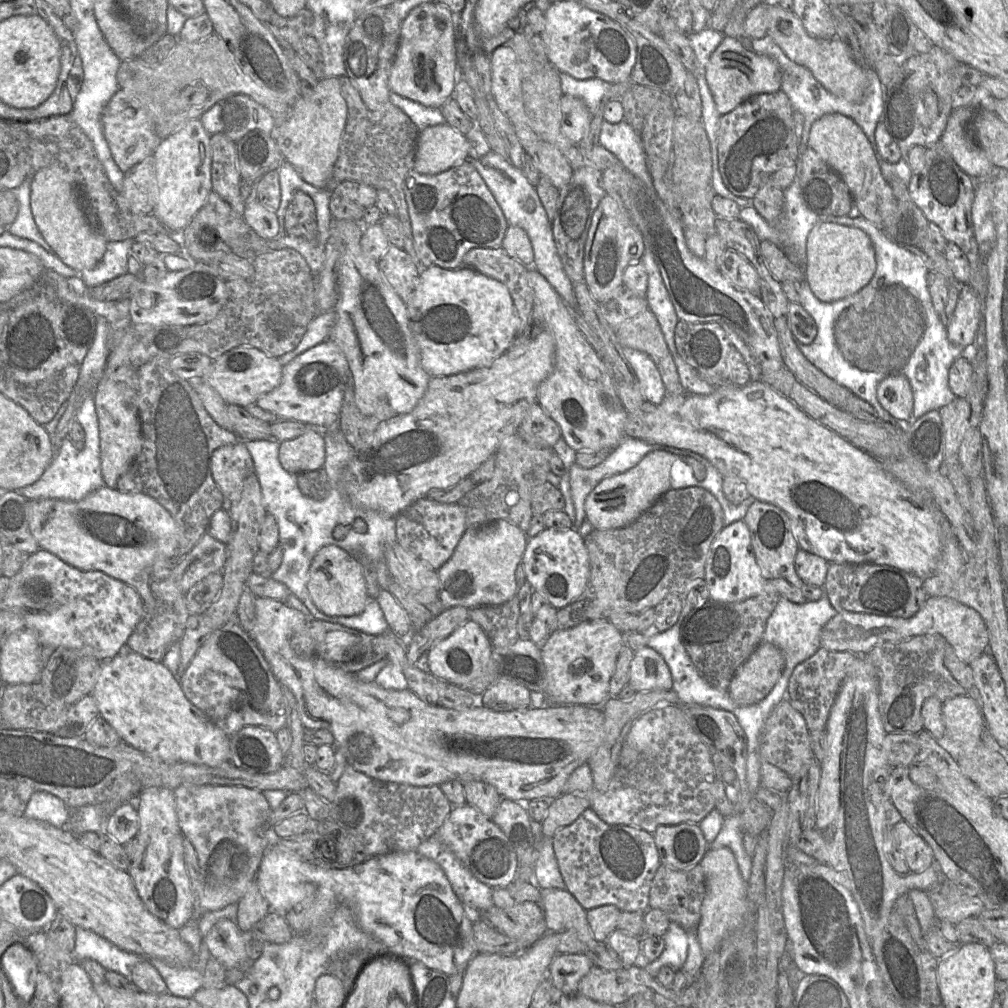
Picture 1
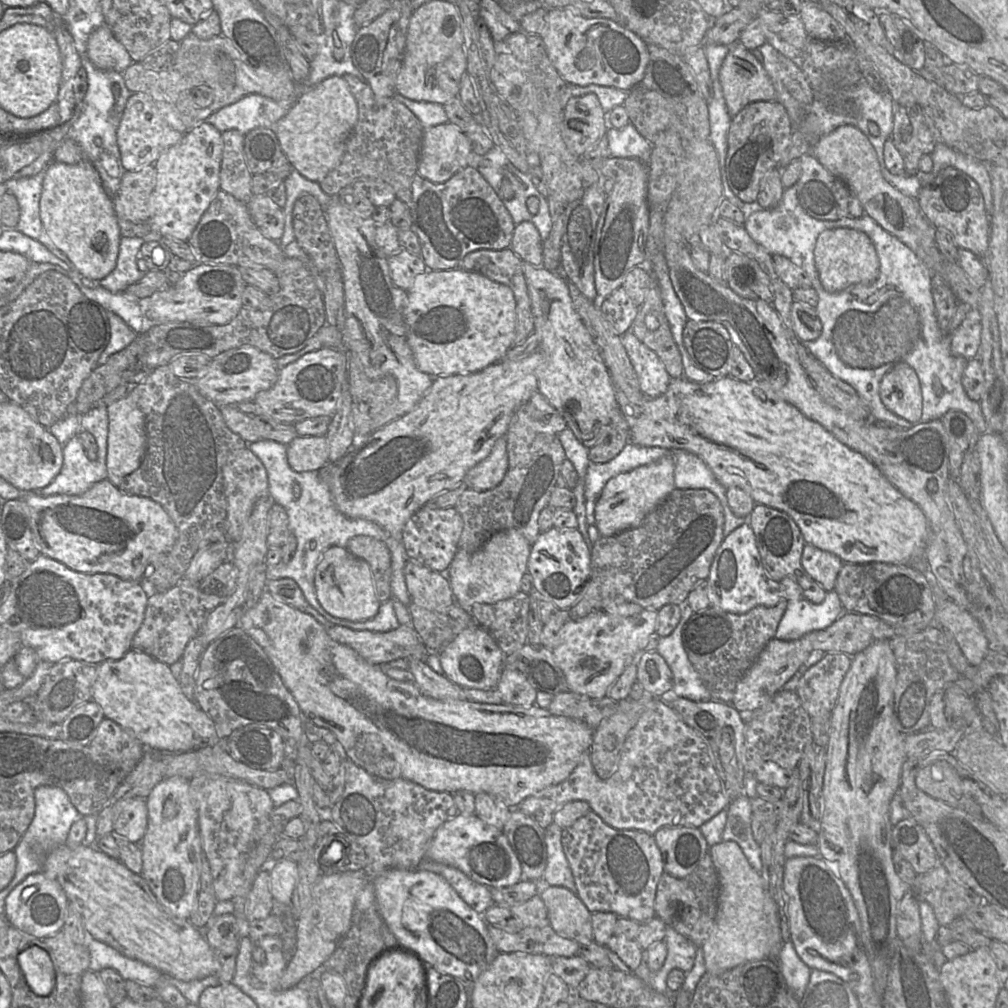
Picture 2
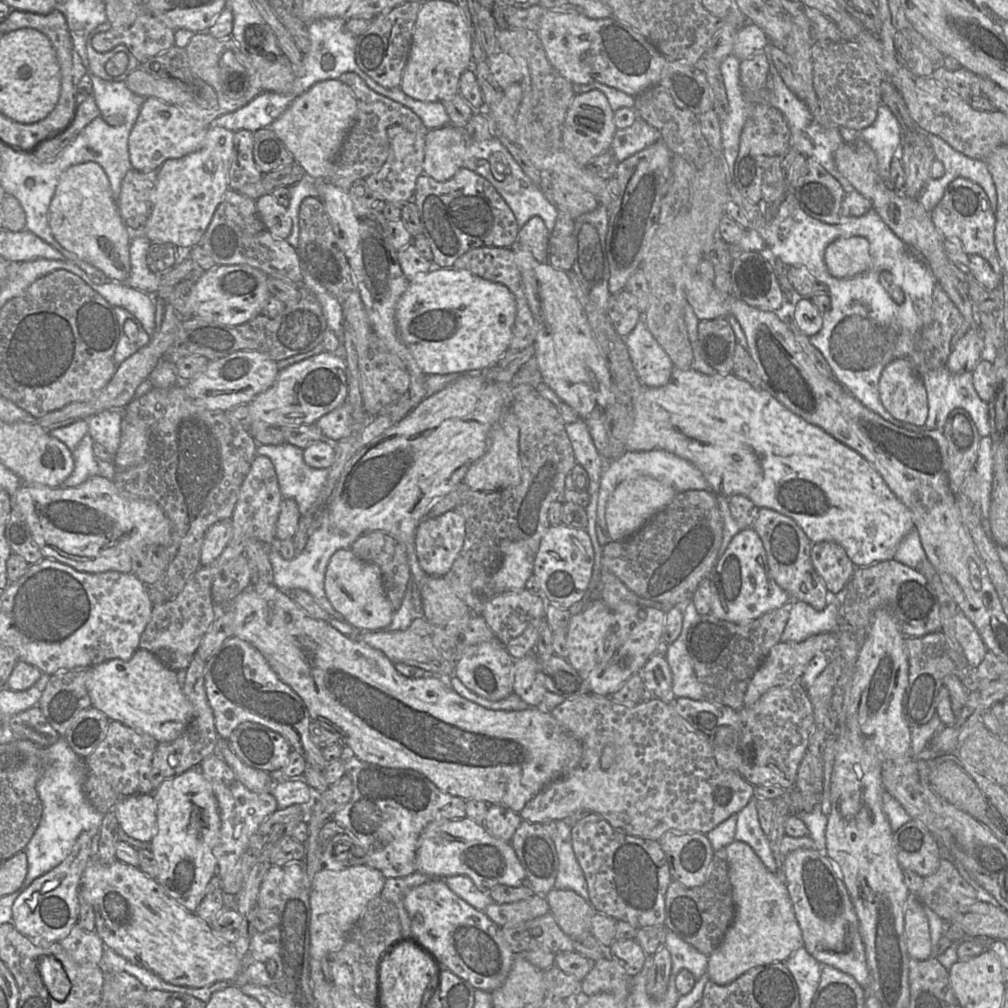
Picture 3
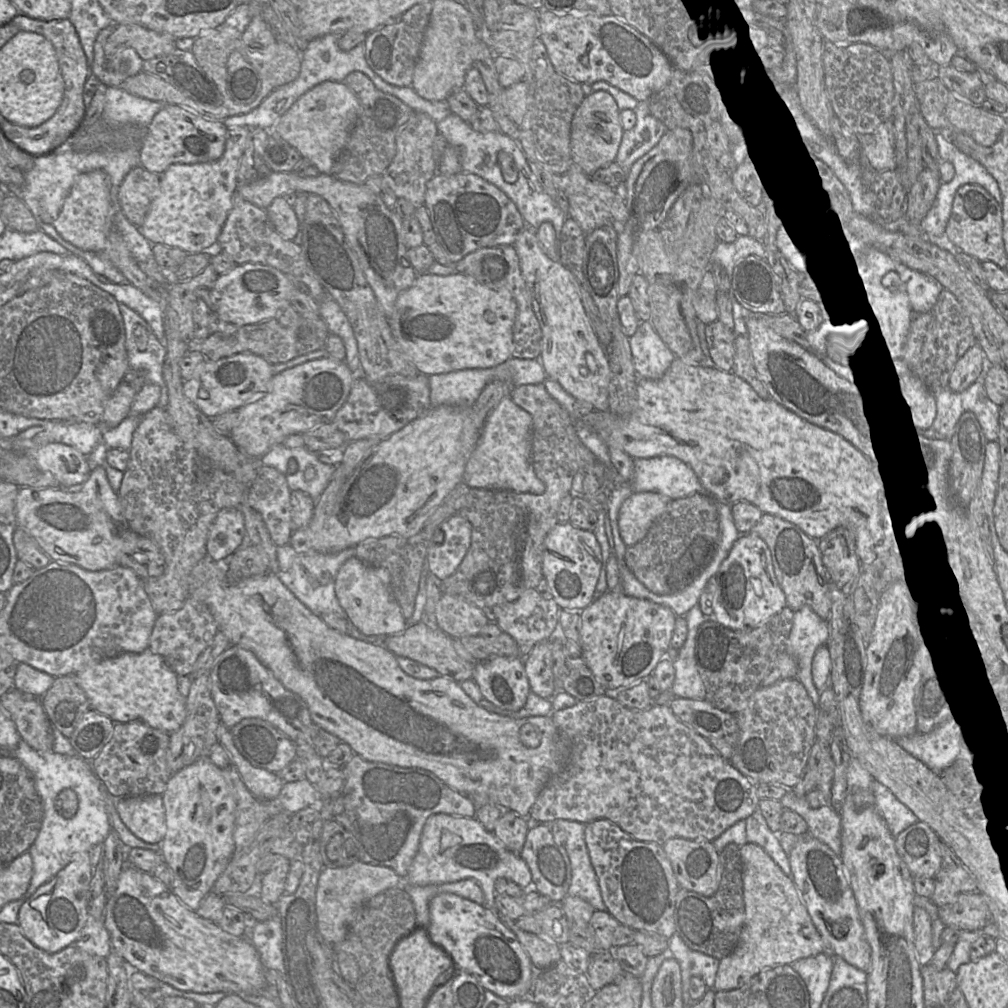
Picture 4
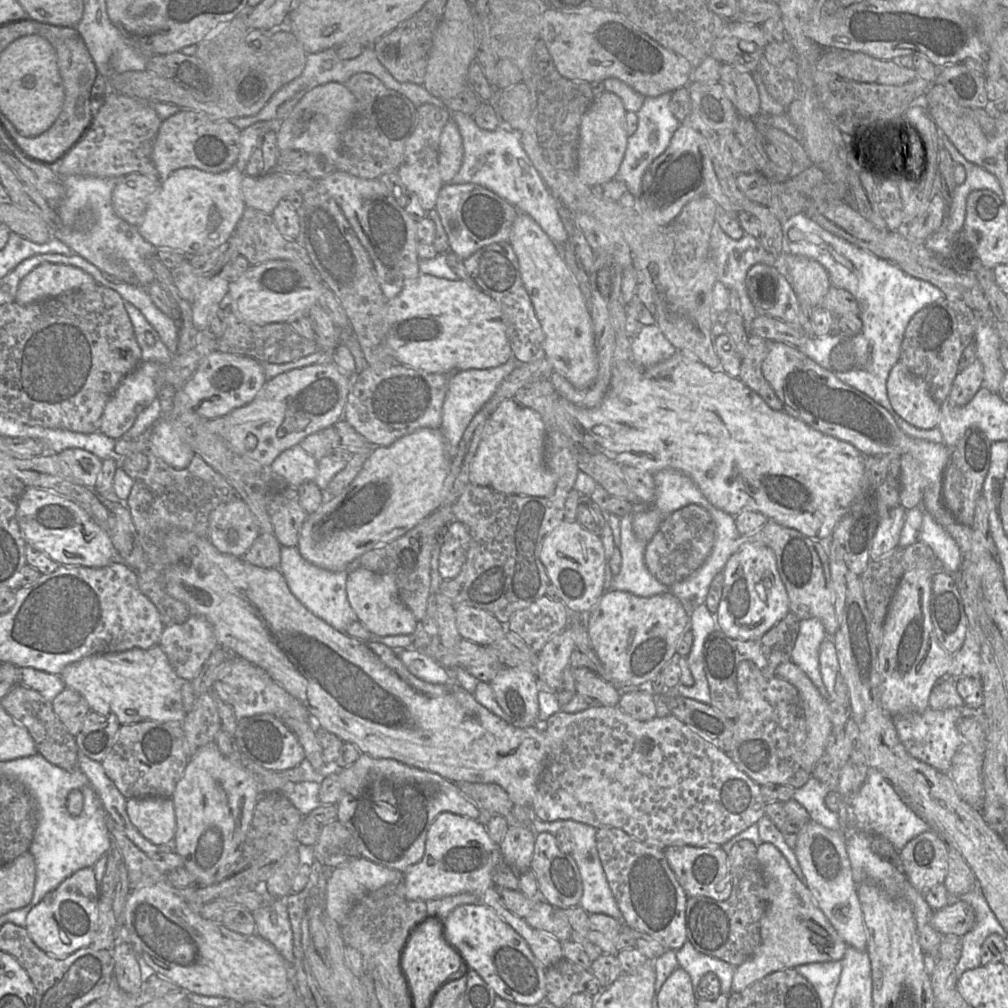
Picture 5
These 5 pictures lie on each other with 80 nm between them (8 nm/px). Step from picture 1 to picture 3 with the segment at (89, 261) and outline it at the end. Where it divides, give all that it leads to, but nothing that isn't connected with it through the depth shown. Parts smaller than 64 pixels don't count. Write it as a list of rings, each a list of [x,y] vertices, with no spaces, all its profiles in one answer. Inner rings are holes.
[[[85,162],[61,174],[49,206],[48,220],[53,236],[63,248],[102,271],[111,281],[126,281],[131,270],[131,233],[125,229],[109,179],[100,165]]]

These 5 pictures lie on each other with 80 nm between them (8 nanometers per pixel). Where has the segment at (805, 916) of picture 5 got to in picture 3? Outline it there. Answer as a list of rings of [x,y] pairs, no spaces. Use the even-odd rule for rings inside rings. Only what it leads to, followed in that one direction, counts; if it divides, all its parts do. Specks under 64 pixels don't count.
[[[744,842],[730,843],[726,846],[725,852],[735,915],[721,944],[708,956],[706,974],[712,982],[718,985],[730,984],[752,968],[774,962],[783,963],[794,951],[803,947],[802,932],[794,914],[785,880],[781,880],[776,873],[769,871],[754,850]]]

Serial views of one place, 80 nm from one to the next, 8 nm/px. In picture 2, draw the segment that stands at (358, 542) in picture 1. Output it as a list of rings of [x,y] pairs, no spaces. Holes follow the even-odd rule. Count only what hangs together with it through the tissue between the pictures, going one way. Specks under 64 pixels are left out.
[[[261,440],[248,443],[248,448],[261,460],[268,477],[269,497],[274,504],[286,510],[288,526],[292,536],[297,540],[295,553],[289,562],[277,564],[267,569],[268,580],[293,579],[307,602],[327,621],[354,630],[372,632],[389,632],[399,628],[400,623],[395,615],[391,601],[381,602],[378,613],[366,621],[353,622],[336,618],[328,614],[317,600],[314,586],[316,567],[323,553],[332,546],[345,547],[348,541],[356,536],[370,536],[383,541],[391,554],[391,591],[393,597],[400,602],[406,601],[404,585],[404,567],[408,555],[402,541],[392,536],[379,524],[363,518],[349,518],[342,514],[334,505],[331,494],[331,483],[326,465],[318,471],[294,471],[287,461],[287,445],[272,440]]]

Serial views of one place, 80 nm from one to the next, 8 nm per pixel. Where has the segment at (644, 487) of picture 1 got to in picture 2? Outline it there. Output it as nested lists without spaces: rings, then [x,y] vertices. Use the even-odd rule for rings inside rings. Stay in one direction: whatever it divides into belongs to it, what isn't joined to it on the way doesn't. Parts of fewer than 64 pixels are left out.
[[[672,457],[637,467],[611,478],[595,504],[595,526],[602,536],[613,536],[639,526],[674,489],[675,463]]]

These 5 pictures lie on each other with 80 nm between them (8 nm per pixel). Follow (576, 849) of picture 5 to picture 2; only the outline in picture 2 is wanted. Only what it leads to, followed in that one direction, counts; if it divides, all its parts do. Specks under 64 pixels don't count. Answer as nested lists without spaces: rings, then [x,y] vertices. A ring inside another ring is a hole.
[[[552,823],[545,830],[547,865],[540,882],[541,886],[561,886],[576,893],[576,886],[562,847],[563,829]]]

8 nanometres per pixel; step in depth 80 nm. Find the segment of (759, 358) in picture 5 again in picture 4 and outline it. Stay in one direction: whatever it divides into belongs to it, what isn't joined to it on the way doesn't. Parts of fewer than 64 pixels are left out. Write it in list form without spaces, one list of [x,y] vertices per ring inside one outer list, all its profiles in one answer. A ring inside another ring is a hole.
[[[738,335],[735,340],[736,355],[733,373],[745,380],[765,400],[772,399],[756,370],[748,336]]]

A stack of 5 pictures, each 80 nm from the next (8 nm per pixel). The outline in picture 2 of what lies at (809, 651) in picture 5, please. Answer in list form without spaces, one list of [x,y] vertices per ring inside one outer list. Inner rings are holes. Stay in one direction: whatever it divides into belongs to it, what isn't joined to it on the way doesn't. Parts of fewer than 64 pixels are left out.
[[[835,591],[826,592],[825,599],[819,604],[803,598],[788,601],[774,638],[783,641],[798,640],[808,633],[829,627],[842,613],[844,609]]]

